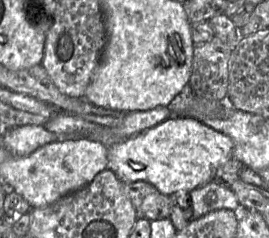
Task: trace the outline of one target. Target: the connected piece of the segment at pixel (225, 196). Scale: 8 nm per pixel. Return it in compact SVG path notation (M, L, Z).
M213 182L190 191L190 198L192 219L198 219L211 211L220 209L238 212L241 206L231 188Z

